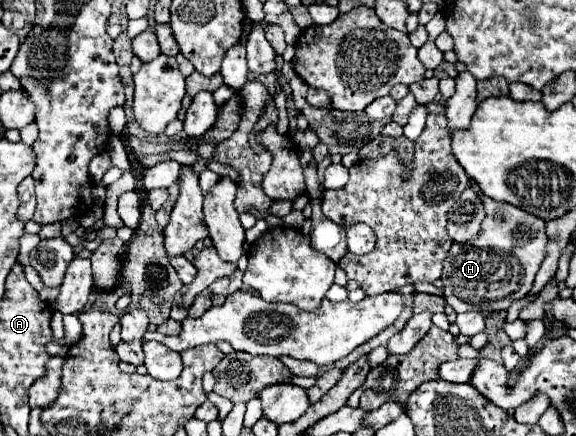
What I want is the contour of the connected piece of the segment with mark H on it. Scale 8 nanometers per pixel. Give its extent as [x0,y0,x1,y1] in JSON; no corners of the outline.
[442,181,546,313]

